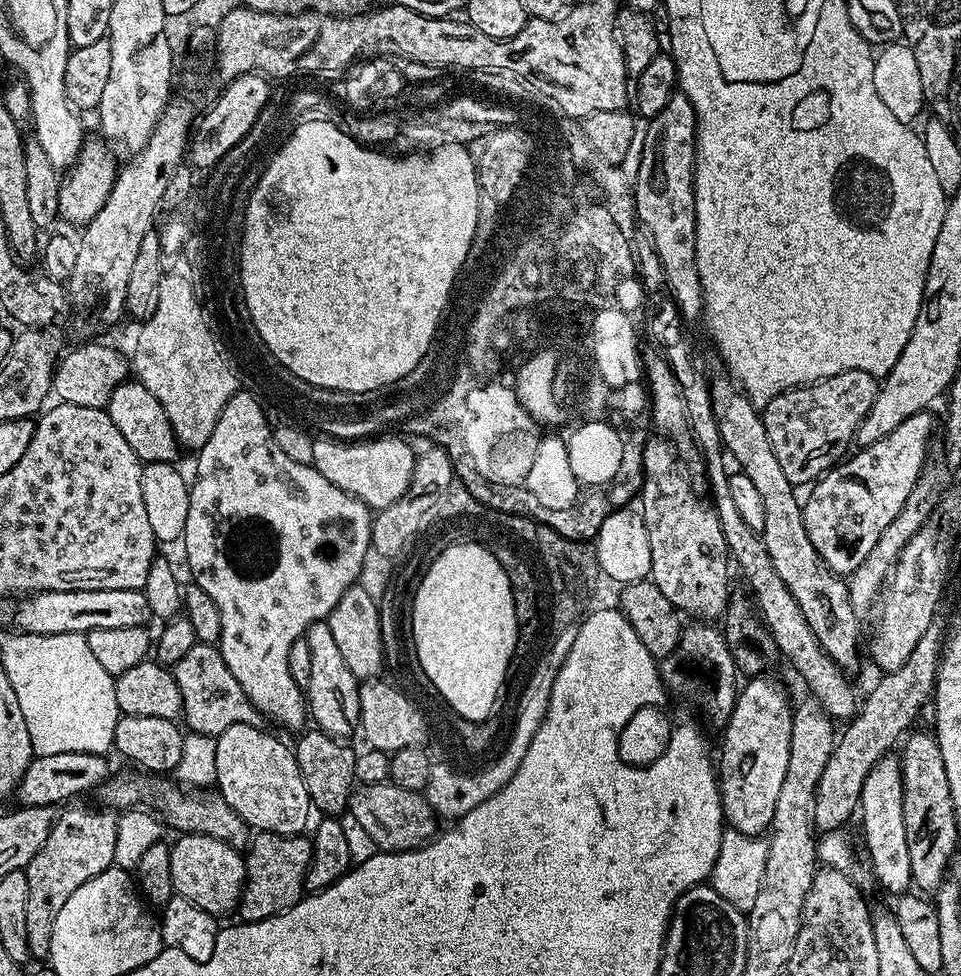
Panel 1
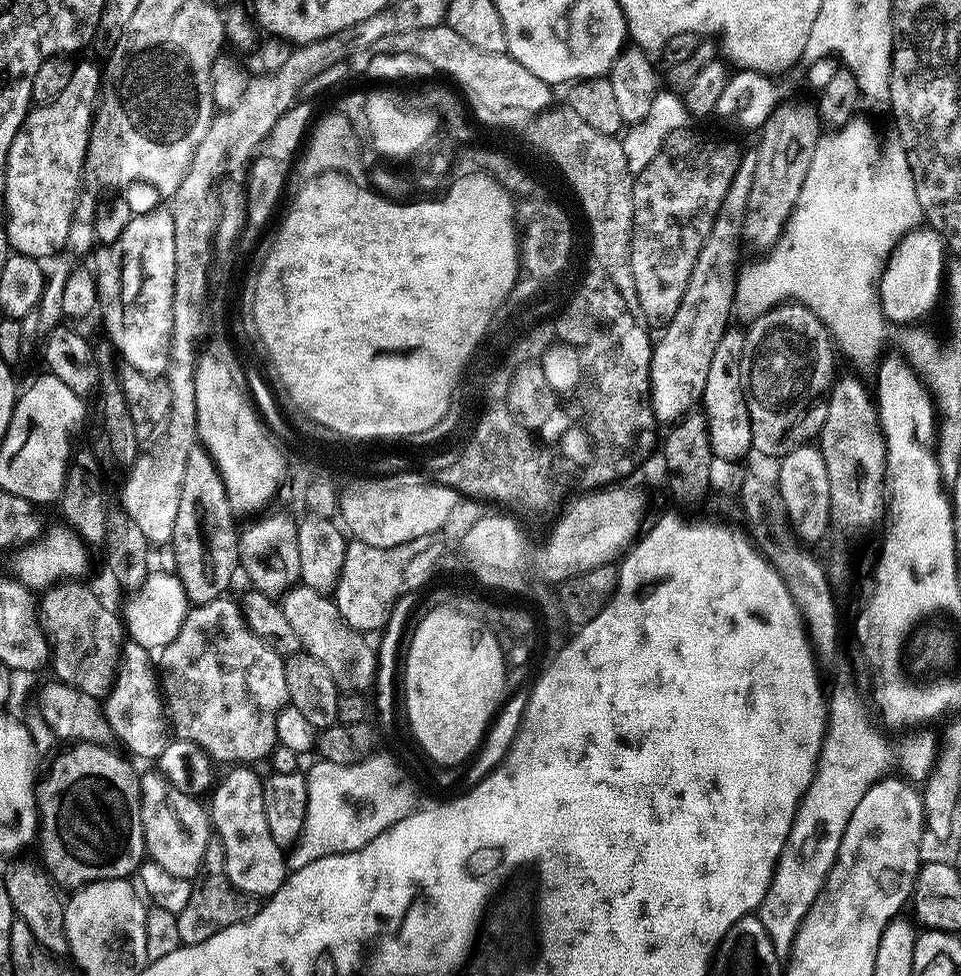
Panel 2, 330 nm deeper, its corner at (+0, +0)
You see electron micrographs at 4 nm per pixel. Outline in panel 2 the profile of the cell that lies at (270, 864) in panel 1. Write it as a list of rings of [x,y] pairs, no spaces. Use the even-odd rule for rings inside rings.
[[[213,838],[206,846],[203,871],[202,879],[199,881],[201,884],[198,884],[193,891],[186,910],[182,910],[178,914],[181,937],[186,938],[187,943],[190,944],[197,944],[199,940],[204,940],[207,936],[213,936],[226,926],[234,926],[241,924],[244,920],[249,920],[262,907],[261,901],[257,897],[238,891],[228,881],[228,876],[224,872],[224,847],[219,838]]]

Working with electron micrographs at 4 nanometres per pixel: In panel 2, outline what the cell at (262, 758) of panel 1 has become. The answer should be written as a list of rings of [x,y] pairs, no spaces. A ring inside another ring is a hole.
[[[236,766],[224,776],[210,803],[210,819],[215,835],[224,847],[224,872],[240,892],[267,898],[279,890],[290,875],[285,849],[274,842],[264,809],[264,780],[251,772],[251,767]]]

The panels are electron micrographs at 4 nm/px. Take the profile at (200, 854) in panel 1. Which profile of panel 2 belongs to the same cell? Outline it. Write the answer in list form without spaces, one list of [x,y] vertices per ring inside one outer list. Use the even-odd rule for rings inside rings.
[[[152,772],[140,776],[144,851],[147,859],[162,866],[162,870],[167,870],[178,878],[192,880],[201,875],[206,858],[206,846],[214,838],[209,809],[205,805],[203,808],[197,797],[188,796],[173,784],[169,784],[163,776]]]

